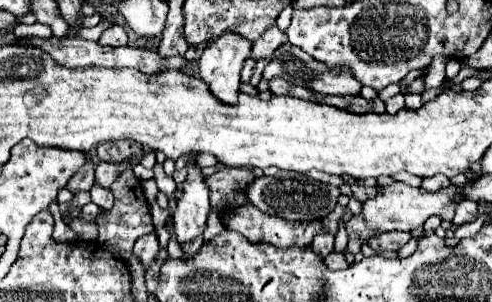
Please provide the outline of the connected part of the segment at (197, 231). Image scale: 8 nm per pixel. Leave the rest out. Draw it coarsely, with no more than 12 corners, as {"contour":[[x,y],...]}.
{"contour":[[187,163],[183,197],[177,201],[175,235],[189,243],[203,235],[209,189],[201,171]]}

